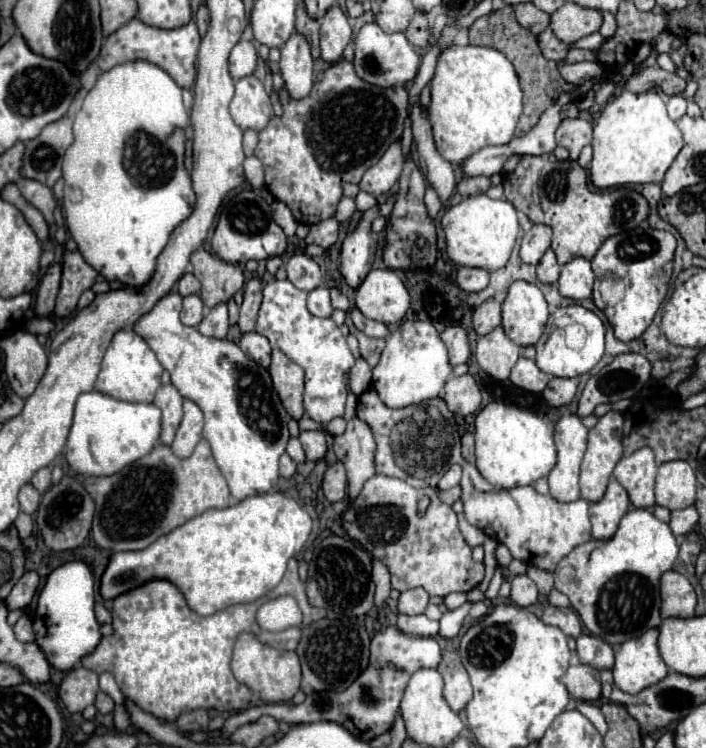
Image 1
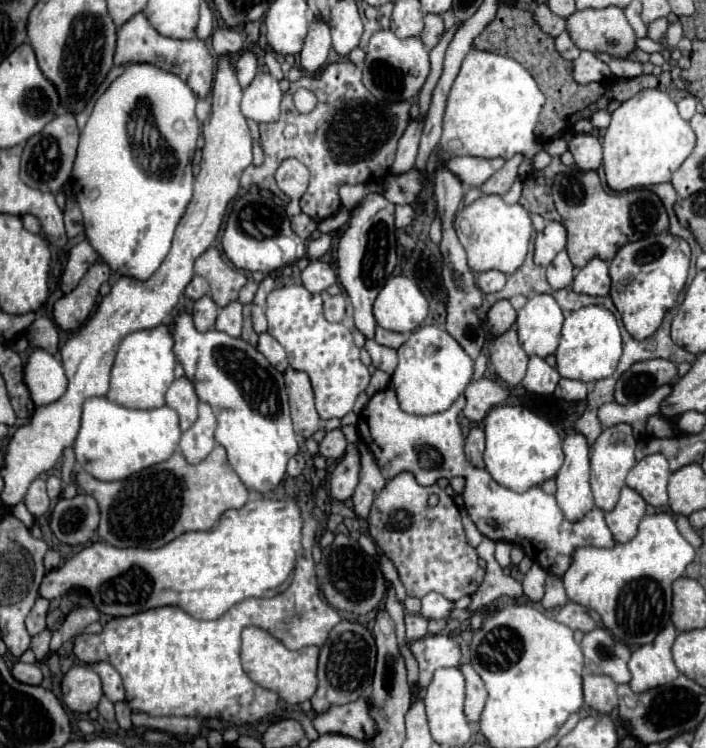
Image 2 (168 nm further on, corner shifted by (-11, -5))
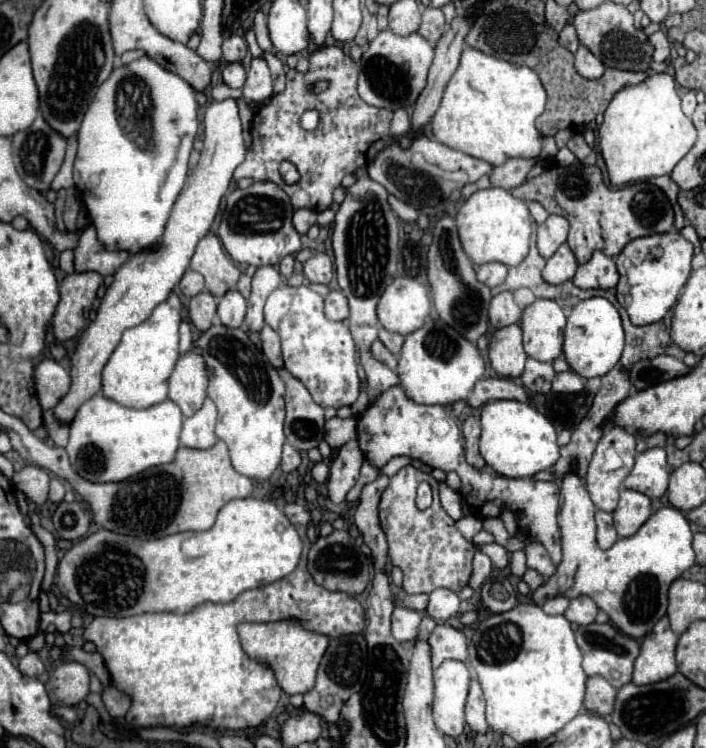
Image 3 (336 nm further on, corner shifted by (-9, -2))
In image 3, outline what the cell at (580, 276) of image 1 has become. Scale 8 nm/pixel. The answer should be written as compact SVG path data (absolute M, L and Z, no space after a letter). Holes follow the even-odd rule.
M601 251L593 253L593 257L587 263L579 265L573 277L573 283L581 289L613 289L617 281L619 273L615 261Z

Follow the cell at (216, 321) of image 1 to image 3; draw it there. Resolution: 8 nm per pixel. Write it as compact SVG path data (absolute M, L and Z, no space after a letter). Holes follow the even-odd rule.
M233 289L233 291L227 291L227 293L219 299L217 315L221 317L221 323L223 323L225 327L243 327L245 309L247 309L245 297L243 297L237 289Z

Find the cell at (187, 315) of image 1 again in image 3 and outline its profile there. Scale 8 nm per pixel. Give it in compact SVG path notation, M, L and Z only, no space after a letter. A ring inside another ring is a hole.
M201 291L189 301L189 319L199 331L207 331L211 327L211 319L215 317L217 301L209 291Z

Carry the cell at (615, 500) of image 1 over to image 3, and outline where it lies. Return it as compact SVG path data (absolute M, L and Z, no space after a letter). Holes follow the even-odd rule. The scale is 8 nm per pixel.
M623 489L619 507L613 511L613 521L619 537L633 535L651 515L651 499L639 491Z

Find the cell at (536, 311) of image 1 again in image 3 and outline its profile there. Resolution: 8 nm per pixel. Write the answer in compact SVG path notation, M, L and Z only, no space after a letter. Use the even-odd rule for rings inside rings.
M537 299L525 307L521 317L523 345L529 357L545 363L553 363L563 355L563 331L565 313L551 299Z

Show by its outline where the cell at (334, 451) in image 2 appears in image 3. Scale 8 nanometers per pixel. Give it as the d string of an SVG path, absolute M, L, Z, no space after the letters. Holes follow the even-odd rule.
M333 417L325 423L325 441L331 445L331 449L339 449L349 439L355 439L355 437L357 437L357 419L355 417L347 417L347 419Z

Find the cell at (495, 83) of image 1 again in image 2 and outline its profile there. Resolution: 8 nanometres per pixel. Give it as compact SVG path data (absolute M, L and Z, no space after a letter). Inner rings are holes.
M471 50L463 66L459 70L459 76L455 78L451 92L447 96L447 108L443 116L443 136L441 136L441 148L449 158L457 156L479 156L479 158L511 158L515 154L525 154L523 168L531 168L529 162L535 152L541 150L541 144L537 142L533 128L537 122L537 116L541 112L541 106L545 102L545 96L537 88L533 76L513 58L493 54L493 52L481 52L481 50Z

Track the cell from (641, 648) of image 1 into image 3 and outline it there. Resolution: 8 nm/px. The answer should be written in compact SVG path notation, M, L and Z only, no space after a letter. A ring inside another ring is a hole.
M661 617L655 623L653 631L645 635L641 643L641 653L635 661L635 671L633 671L633 683L649 685L675 675L677 673L677 665L675 665L677 639L679 637L669 627L669 619Z

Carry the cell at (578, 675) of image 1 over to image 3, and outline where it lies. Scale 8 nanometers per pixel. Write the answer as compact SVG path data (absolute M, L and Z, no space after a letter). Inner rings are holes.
M589 677L587 679L587 693L585 693L585 709L593 711L601 717L611 715L615 703L617 689L605 677Z

